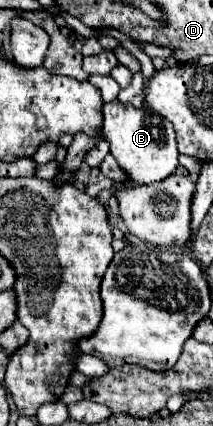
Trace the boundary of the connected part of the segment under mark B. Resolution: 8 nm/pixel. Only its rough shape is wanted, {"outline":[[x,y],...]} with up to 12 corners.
{"outline":[[104,104],[102,136],[130,186],[176,172],[174,128],[146,106]]}

